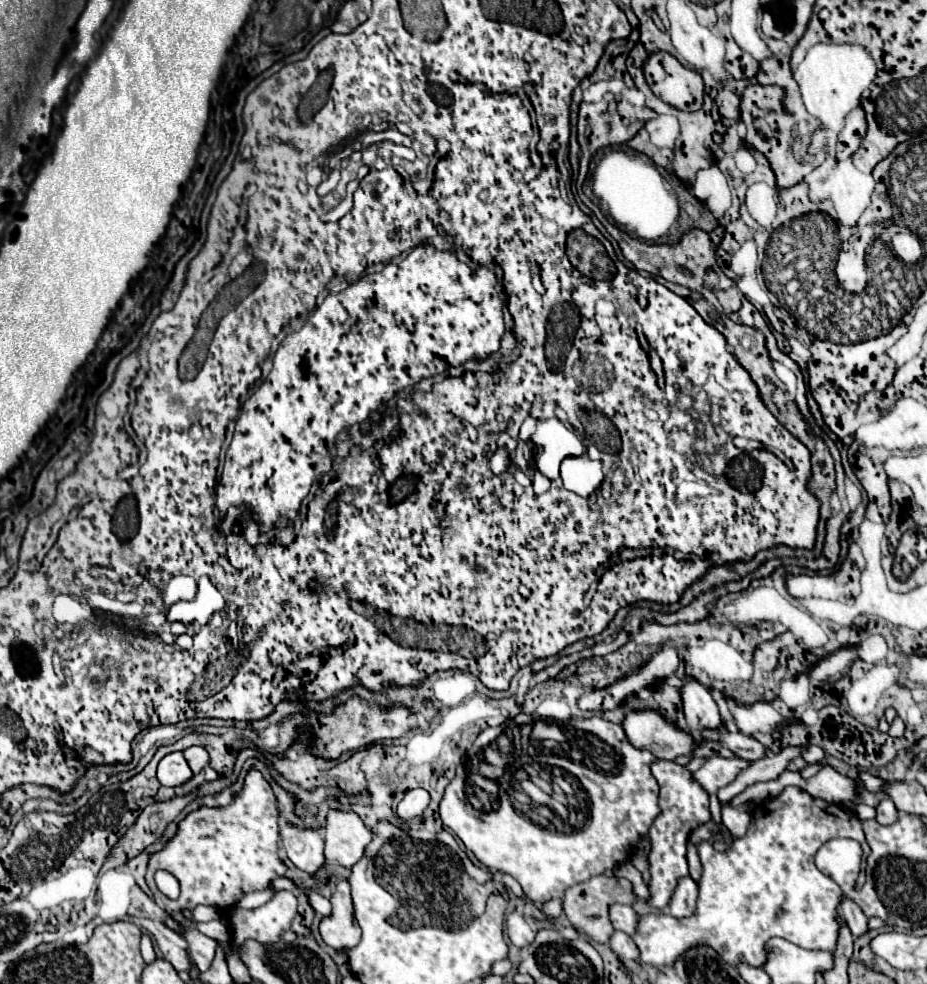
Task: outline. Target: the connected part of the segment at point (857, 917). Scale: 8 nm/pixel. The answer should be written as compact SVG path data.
M843 896L841 906L839 906L839 912L843 914L845 922L849 924L851 932L853 932L855 936L861 936L861 934L867 930L867 916L863 914L863 910L861 910L849 896Z

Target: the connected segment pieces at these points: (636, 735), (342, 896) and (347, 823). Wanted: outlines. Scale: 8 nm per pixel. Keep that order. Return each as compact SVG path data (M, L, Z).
M647 708L629 712L621 726L635 748L649 750L657 758L673 760L697 750L693 734L679 728L673 720L667 720L659 710Z
M343 878L335 880L335 892L331 894L333 910L319 924L323 942L335 950L353 948L361 940L361 928L355 922L349 892L351 892L351 888L349 888L347 880L343 880Z
M331 808L325 820L325 858L351 868L371 842L373 832L355 812Z

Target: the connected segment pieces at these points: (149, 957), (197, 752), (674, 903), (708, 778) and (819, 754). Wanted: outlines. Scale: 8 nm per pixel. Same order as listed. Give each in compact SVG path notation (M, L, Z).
M149 934L141 936L141 956L145 962L153 962L155 960L155 950L153 950L153 942Z
M203 746L185 748L183 750L183 756L185 756L185 760L187 760L187 764L189 764L189 768L193 772L201 772L203 766L209 762L209 754L207 754L207 750Z
M691 876L679 878L677 888L673 892L673 898L669 902L669 914L675 916L675 918L691 916L691 912L695 910L697 892L699 892L699 886L697 886L697 882Z
M713 756L693 776L695 776L695 780L699 780L699 784L703 784L703 788L707 788L709 794L715 794L719 788L733 782L737 778L737 774L749 766L751 766L751 762L743 760L743 758Z
M807 744L805 745L805 752L802 754L802 757L806 760L808 764L813 764L824 759L824 751L815 745Z

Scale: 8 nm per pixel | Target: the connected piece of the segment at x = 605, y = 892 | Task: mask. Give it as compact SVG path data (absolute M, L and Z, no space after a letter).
M599 874L599 876L593 876L585 882L579 882L575 886L571 886L567 892L565 892L565 898L563 898L563 912L567 914L569 922L585 932L589 938L593 938L595 942L601 942L601 944L607 944L609 942L609 936L613 932L613 926L611 926L611 920L609 920L609 914L607 914L607 908L609 904L615 904L615 902L621 902L621 904L631 904L635 900L635 894L631 892L631 884L625 880L625 878L615 878L615 876L605 876L605 874Z

